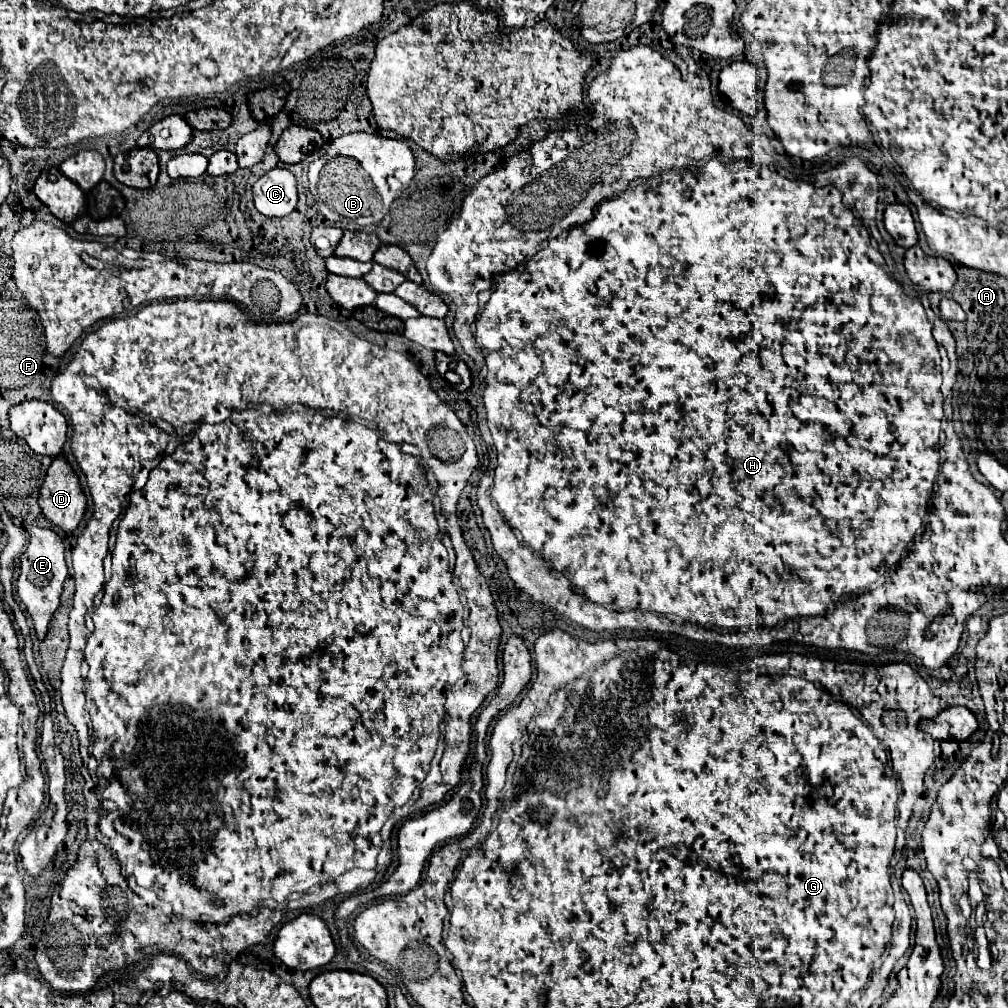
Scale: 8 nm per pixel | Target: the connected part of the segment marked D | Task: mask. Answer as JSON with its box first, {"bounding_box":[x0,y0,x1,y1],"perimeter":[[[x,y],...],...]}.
{"bounding_box":[39,455,87,531],"perimeter":[[[57,455],[41,485],[39,507],[43,515],[63,531],[75,531],[85,515],[87,497],[67,459]]]}

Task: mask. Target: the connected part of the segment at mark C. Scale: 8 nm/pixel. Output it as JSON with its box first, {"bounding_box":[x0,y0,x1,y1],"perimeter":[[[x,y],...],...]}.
{"bounding_box":[253,167,297,217],"perimeter":[[[285,167],[267,171],[253,185],[255,207],[265,217],[285,217],[297,205],[297,181]]]}

